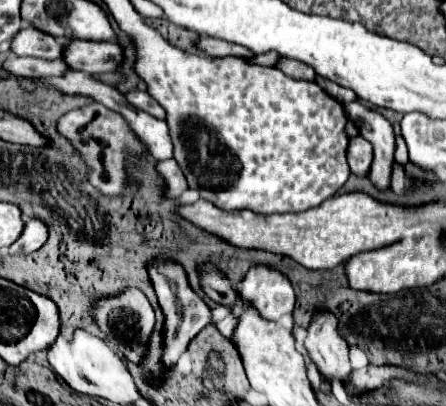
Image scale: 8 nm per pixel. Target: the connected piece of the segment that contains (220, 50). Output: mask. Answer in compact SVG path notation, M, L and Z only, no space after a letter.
M206 35L200 37L198 49L206 51L210 55L216 55L216 57L228 57L228 55L244 57L244 59L252 59L254 57L254 53L250 49L244 49L242 45L234 45L234 43L228 43L228 41L222 41L222 39L214 39L214 37L206 37Z

